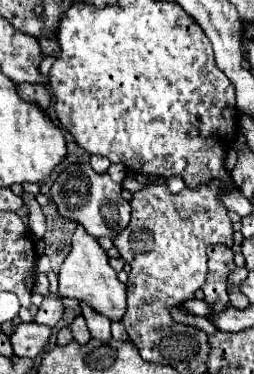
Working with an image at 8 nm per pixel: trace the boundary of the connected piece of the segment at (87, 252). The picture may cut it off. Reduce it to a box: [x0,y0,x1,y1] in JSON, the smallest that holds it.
[58,225,126,321]

